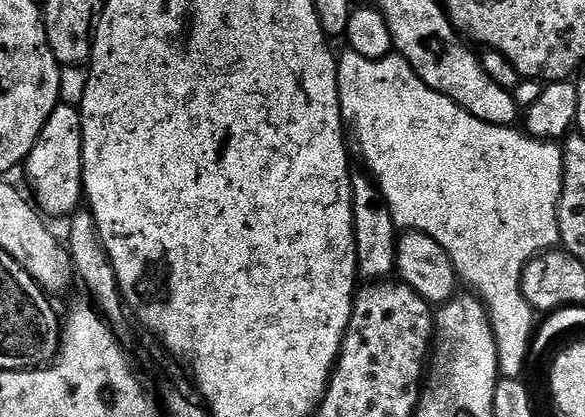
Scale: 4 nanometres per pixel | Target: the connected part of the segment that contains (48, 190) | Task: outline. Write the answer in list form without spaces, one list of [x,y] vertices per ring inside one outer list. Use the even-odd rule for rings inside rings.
[[[66,103],[55,106],[49,115],[33,151],[27,157],[25,170],[31,184],[34,204],[40,213],[51,217],[70,218],[80,208],[83,195],[83,115]]]

